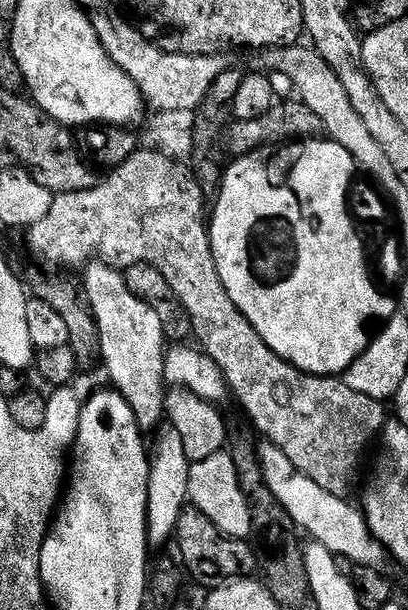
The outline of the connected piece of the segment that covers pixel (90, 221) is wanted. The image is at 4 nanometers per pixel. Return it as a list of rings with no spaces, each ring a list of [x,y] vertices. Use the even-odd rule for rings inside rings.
[[[139,148],[123,165],[111,168],[106,178],[99,180],[91,189],[75,193],[59,193],[52,203],[52,211],[31,225],[25,234],[30,249],[42,261],[51,261],[51,266],[62,271],[78,271],[90,264],[92,259],[113,265],[125,271],[134,265],[151,265],[168,279],[174,296],[186,309],[192,322],[192,333],[203,353],[207,353],[220,367],[226,380],[226,388],[242,404],[250,421],[271,441],[312,483],[324,487],[337,497],[349,498],[350,488],[358,477],[362,456],[370,444],[379,440],[388,420],[388,409],[368,395],[352,391],[337,376],[317,377],[300,371],[292,363],[280,359],[260,335],[248,323],[248,319],[238,310],[236,303],[228,299],[224,283],[216,271],[216,263],[210,246],[208,232],[208,205],[202,202],[204,190],[197,176],[183,162],[174,161],[154,149]]]

